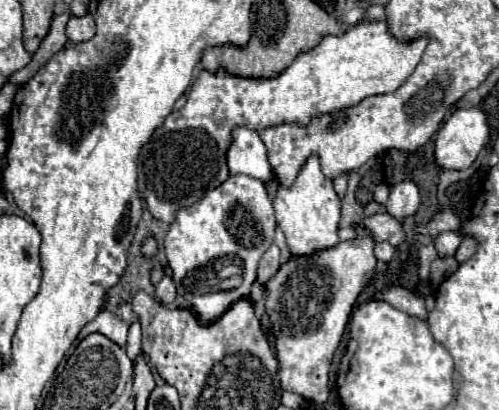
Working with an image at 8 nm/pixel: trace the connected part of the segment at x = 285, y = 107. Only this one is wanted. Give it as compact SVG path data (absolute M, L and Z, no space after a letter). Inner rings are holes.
M360 22L342 36L324 36L316 48L298 54L296 60L274 78L242 78L228 74L226 70L202 70L188 92L184 108L178 110L178 114L172 112L170 116L166 116L162 126L154 130L150 142L146 142L140 150L138 190L146 200L150 214L170 224L174 222L174 214L182 206L192 206L194 202L202 200L208 190L214 190L214 186L220 186L230 176L226 150L230 148L234 128L246 126L250 130L264 130L278 124L308 126L312 118L350 108L362 102L366 96L394 92L414 72L426 44L428 38L418 38L406 44L396 42L396 38L388 32L386 22Z

